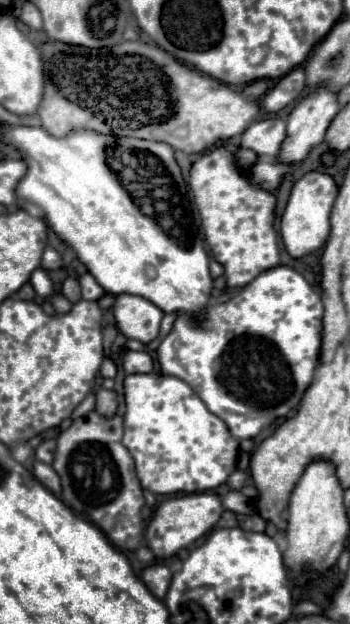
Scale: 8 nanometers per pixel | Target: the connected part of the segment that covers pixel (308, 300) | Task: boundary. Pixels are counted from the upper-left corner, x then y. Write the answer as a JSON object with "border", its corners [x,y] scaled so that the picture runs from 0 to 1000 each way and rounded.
{"border":[[[786,426],[740,439],[654,484],[603,490],[597,519],[563,519],[534,503],[506,506],[489,532],[449,558],[449,577],[466,599],[534,612],[586,644],[597,660],[620,663],[654,683],[671,702],[723,702],[780,673],[820,667],[889,615],[917,554],[917,510],[923,484],[911,468],[837,429]]]}

